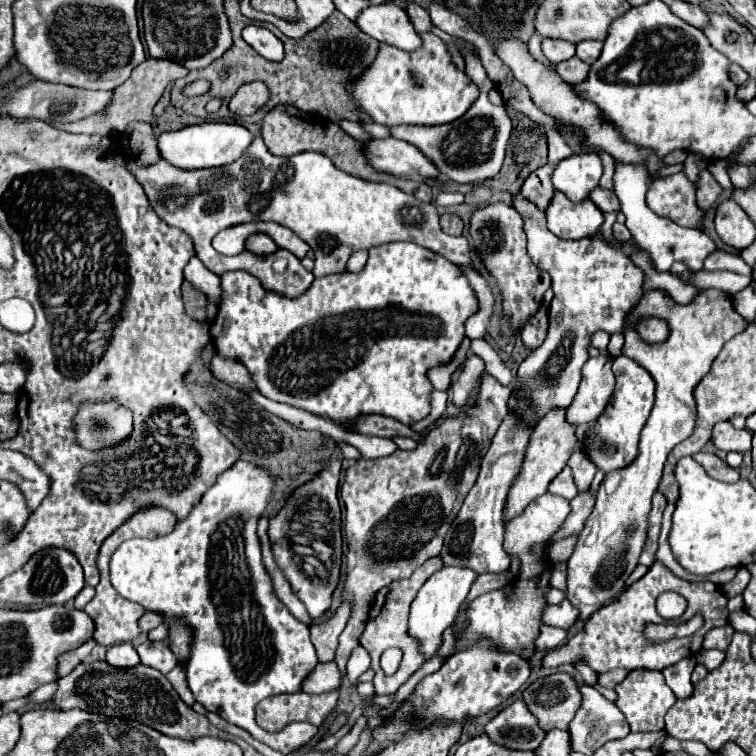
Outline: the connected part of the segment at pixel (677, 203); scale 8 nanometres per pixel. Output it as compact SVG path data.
M683 173L651 181L647 205L657 215L683 227L699 227L703 219L703 211L695 205L695 187Z

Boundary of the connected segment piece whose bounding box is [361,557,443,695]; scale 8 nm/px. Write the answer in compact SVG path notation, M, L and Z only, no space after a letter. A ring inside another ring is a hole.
M437 557L433 559L427 559L409 579L401 579L401 581L395 581L391 583L389 587L381 589L377 595L375 595L375 603L371 605L371 613L369 613L369 623L367 623L367 629L363 631L361 635L361 645L367 649L367 653L371 655L371 667L375 669L375 693L377 695L391 695L395 693L423 663L423 659L419 659L419 651L415 651L415 641L407 635L407 615L409 615L409 605L411 601L415 599L419 587L427 581L429 575L433 575L435 571L439 571L443 567L443 563L439 563ZM389 647L399 647L403 651L403 659L401 659L401 665L397 669L395 675L385 675L383 669L379 667L379 657L385 649Z

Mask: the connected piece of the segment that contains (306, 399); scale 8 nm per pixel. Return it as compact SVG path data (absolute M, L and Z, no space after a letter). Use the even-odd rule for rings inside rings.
M385 243L385 245L377 245L377 247L369 249L369 259L367 259L363 271L359 271L359 273L343 271L343 273L333 273L333 275L319 277L311 283L311 287L303 295L299 295L295 299L289 299L289 297L283 297L275 291L263 289L259 279L255 279L249 273L243 273L243 271L223 273L221 275L219 311L217 311L215 321L211 323L209 335L211 335L211 341L213 341L215 349L219 351L219 355L243 363L247 367L257 391L263 393L271 401L287 403L287 405L305 409L313 415L327 417L327 419L335 421L335 423L341 423L341 425L347 425L353 417L363 415L363 413L381 413L381 415L393 417L393 419L409 425L413 421L423 419L431 409L429 407L429 395L431 395L433 385L427 379L427 369L431 369L435 365L441 365L441 363L447 363L453 357L453 353L457 351L461 339L465 337L465 327L463 327L465 319L475 311L477 311L477 297L471 291L467 279L463 277L463 273L459 271L457 265L453 265L451 261L443 259L441 255L437 255L429 249L423 249L415 243Z

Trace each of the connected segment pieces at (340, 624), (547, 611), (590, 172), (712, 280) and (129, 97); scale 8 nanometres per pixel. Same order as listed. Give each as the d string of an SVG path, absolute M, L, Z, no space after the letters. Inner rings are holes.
M349 603L341 605L329 619L311 623L311 643L317 649L319 661L331 661L337 647L337 637L349 619Z
M563 599L563 603L559 605L547 605L543 609L543 625L553 625L553 627L561 627L561 629L569 629L577 619L577 611L575 607L571 607L571 603L567 599Z
M595 153L571 155L557 163L551 181L557 191L563 191L571 201L583 201L591 189L599 185L603 173L601 159Z
M702 270L687 279L687 285L693 285L698 289L716 288L733 295L750 284L752 276L739 275L729 271L705 271Z
M147 57L139 67L135 67L135 71L131 73L131 77L113 91L111 105L107 107L107 111L103 111L103 115L91 115L91 117L81 119L81 121L75 121L75 123L51 123L51 125L55 129L67 131L67 133L121 135L131 121L147 121L147 123L153 123L153 119L155 119L153 117L153 107L159 101L161 93L165 91L165 87L169 83L173 83L179 77L185 77L185 75L187 75L187 69L183 65L179 65L179 63L175 63L175 61Z

